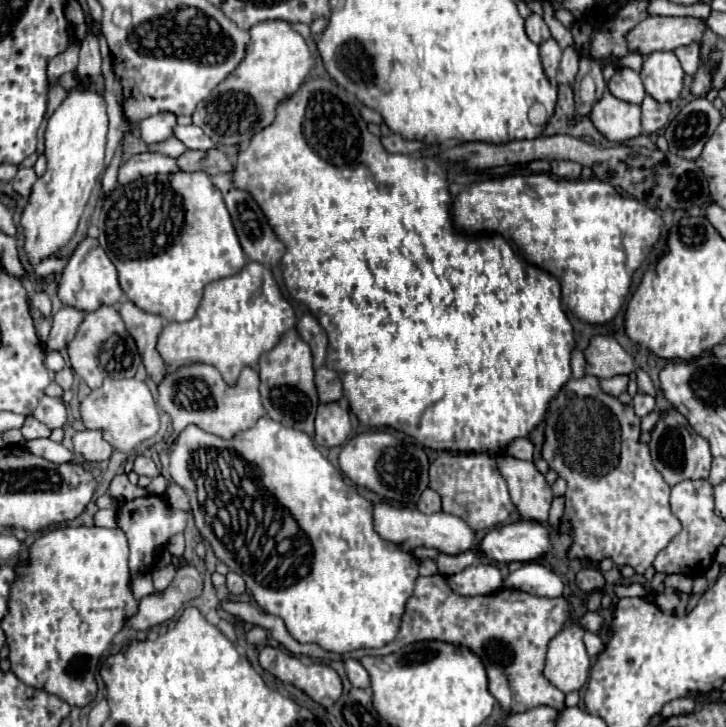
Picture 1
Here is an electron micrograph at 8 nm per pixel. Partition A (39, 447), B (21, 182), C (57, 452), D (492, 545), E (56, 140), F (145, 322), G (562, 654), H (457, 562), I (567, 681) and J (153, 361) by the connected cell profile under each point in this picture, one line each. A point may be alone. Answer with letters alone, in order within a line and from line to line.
A C
B
D
E
F J
G I
H

